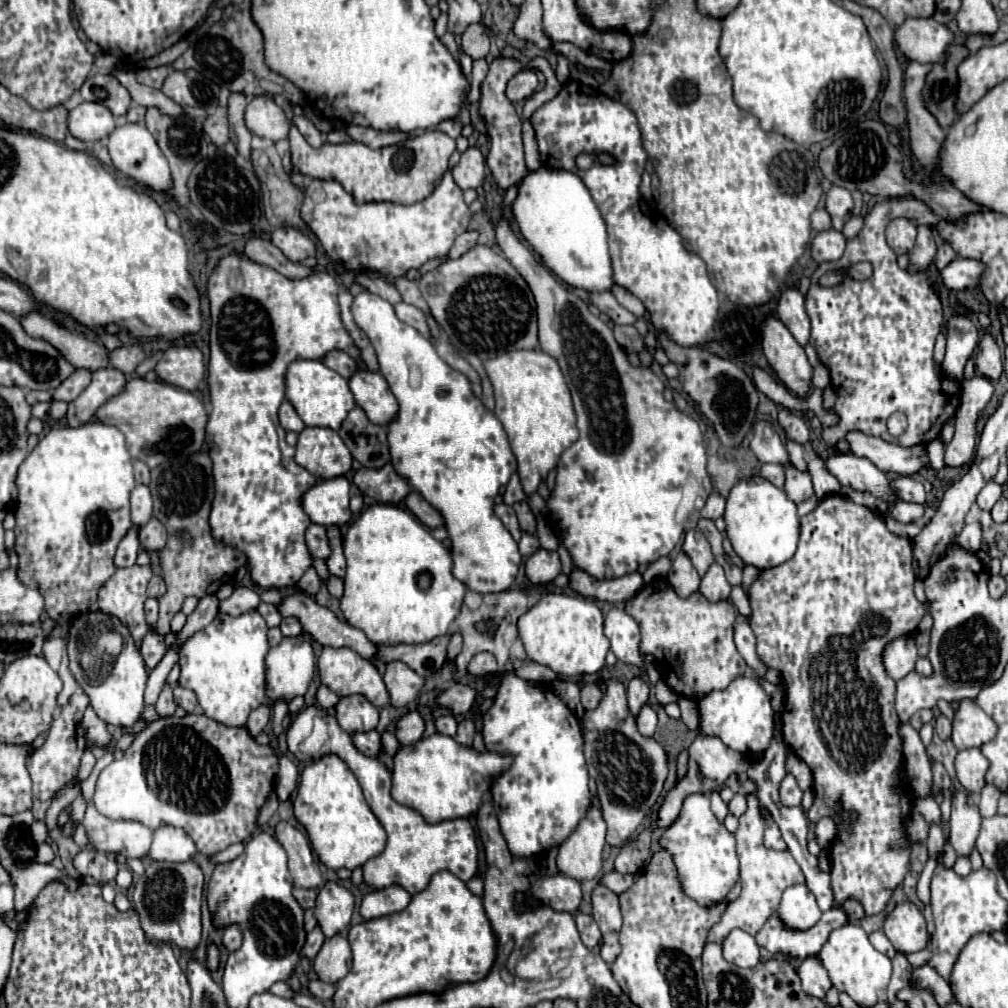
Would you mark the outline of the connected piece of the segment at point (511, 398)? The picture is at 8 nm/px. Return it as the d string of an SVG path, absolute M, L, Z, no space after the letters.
M539 348L511 350L495 356L493 360L487 360L485 372L495 390L497 420L503 424L509 446L519 464L517 474L521 478L521 486L525 494L533 494L537 492L539 482L547 478L547 472L555 468L561 452L579 436L563 372L557 360Z

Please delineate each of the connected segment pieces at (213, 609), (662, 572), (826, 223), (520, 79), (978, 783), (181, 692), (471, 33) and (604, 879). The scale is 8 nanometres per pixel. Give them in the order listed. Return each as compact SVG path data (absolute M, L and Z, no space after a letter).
M203 596L199 600L199 606L193 614L187 616L187 624L183 626L183 630L179 632L179 642L185 642L185 638L189 638L191 634L195 634L197 630L205 628L215 616L217 616L217 604L219 600L215 596Z
M659 558L657 562L651 562L651 566L649 566L649 568L645 570L645 574L643 574L645 582L651 582L653 578L663 578L663 576L667 576L669 566L671 566L671 560L669 560L669 558Z
M815 210L811 216L811 228L815 232L825 232L831 230L831 216L827 210Z
M523 70L521 74L515 74L507 84L507 98L511 102L521 102L533 94L537 86L537 76L531 70Z
M979 748L961 750L955 758L955 772L957 780L967 792L981 792L985 786L985 770L989 768L987 758L981 754Z
M175 686L173 692L175 692L175 704L177 706L185 708L187 712L193 712L197 708L197 696L193 690L185 690L181 686Z
M469 24L469 26L467 26L467 30L463 32L461 48L463 48L463 52L469 54L473 60L487 56L487 52L489 52L489 36L485 34L483 24Z
M609 870L601 876L599 884L607 886L609 890L613 890L615 894L621 894L625 892L629 886L633 886L633 876L631 874L619 874L617 870Z

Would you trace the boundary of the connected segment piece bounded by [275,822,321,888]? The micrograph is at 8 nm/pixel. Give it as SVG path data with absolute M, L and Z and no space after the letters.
M279 822L275 828L275 838L287 852L293 884L297 888L317 888L321 884L321 872L315 864L307 836L299 832L295 826Z

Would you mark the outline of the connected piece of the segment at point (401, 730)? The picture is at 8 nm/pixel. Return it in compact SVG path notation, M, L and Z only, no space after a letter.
M409 712L397 722L395 736L401 744L413 744L423 736L423 730L425 730L425 724L419 712Z

